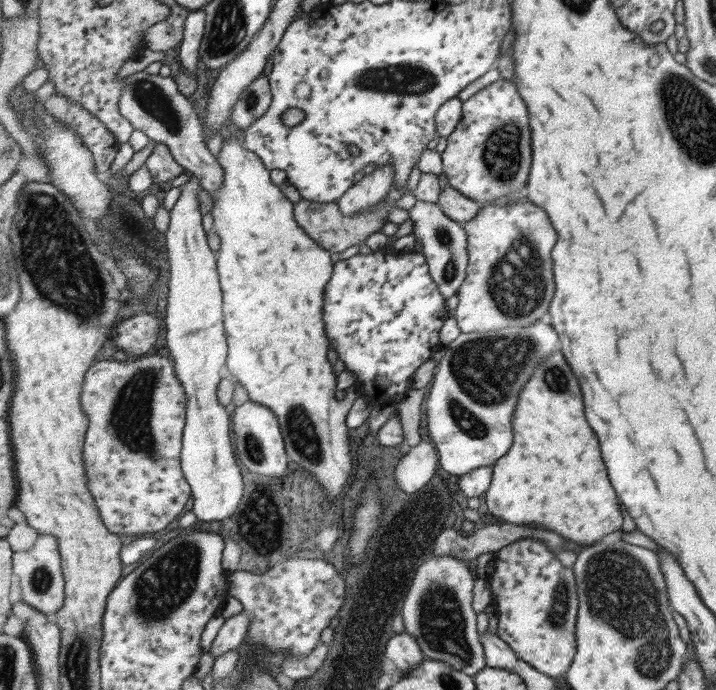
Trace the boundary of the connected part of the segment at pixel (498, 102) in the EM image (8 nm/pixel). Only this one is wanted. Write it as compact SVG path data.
M503 78L495 81L466 100L462 113L461 122L448 137L448 144L442 154L443 171L449 185L483 206L488 206L489 201L503 196L516 196L526 188L531 173L530 110L517 85Z

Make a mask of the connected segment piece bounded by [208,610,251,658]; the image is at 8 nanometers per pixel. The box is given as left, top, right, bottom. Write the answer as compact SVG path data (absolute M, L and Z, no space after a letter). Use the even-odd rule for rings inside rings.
M245 610L229 617L221 626L208 653L216 658L246 643L250 622L251 614Z

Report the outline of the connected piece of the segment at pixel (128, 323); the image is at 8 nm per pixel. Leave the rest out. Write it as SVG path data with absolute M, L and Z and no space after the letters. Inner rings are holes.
M151 312L131 316L119 323L115 348L125 354L141 356L155 348L161 334L161 320Z

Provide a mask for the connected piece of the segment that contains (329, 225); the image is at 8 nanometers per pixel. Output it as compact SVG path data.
M393 185L390 187L389 195L387 199L380 204L374 206L366 212L360 212L360 214L354 214L354 216L346 216L342 212L342 208L337 202L312 202L309 199L301 199L295 206L295 217L299 221L299 225L317 241L323 248L331 252L343 252L351 246L361 245L367 242L367 236L380 232L387 224L387 218L389 218L389 212L392 212L393 208L397 207L397 202L407 194L409 186Z

